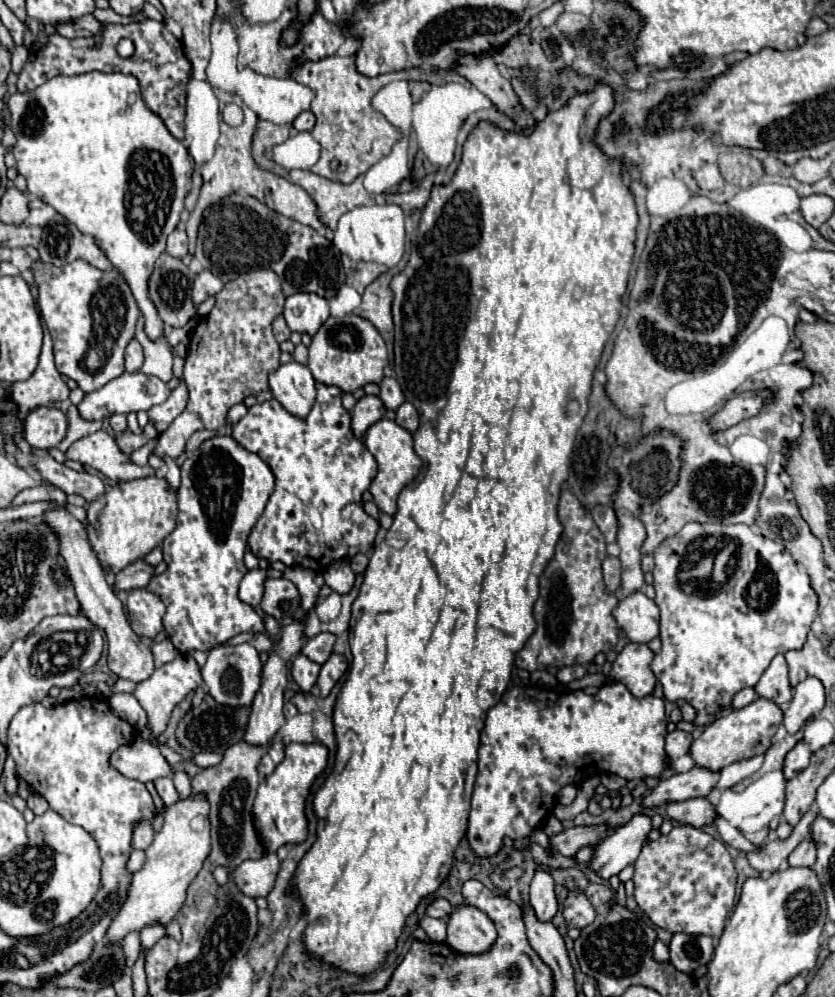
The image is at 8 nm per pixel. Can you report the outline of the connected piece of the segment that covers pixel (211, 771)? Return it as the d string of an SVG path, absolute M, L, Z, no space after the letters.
M238 742L230 746L218 766L202 770L198 776L192 778L192 794L204 794L210 804L210 834L212 834L212 852L208 862L212 866L226 866L236 868L248 858L262 858L264 850L260 852L260 840L254 830L252 822L252 802L256 796L258 780L258 764L268 748L252 748L246 742Z

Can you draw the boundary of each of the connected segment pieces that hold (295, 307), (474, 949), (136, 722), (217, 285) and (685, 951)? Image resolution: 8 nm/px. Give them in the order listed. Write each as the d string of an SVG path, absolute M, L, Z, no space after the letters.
M298 292L290 298L286 298L284 304L284 320L292 332L314 336L318 328L328 320L328 300Z
M460 906L450 914L446 944L462 954L482 954L494 946L494 922L474 906Z
M116 694L108 700L108 704L118 716L122 716L122 720L126 720L136 728L147 726L146 710L138 704L138 700L132 694Z
M202 270L200 274L196 274L194 278L194 288L192 288L192 300L194 304L204 302L210 296L216 296L220 290L224 288L224 282L214 276L210 270Z
M674 934L670 942L670 964L678 972L692 974L696 968L704 966L714 952L714 940L710 936L694 934Z

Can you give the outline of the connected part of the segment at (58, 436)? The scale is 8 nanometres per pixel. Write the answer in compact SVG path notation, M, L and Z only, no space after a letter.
M36 408L28 414L24 422L24 440L38 450L50 450L60 444L68 428L66 414L58 408Z

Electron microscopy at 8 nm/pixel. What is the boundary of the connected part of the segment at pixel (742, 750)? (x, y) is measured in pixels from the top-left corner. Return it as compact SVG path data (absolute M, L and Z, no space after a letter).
M758 698L752 704L748 704L746 708L740 710L730 710L728 714L716 718L712 724L708 724L702 732L700 738L696 738L690 746L690 756L694 760L694 764L698 768L706 768L710 772L720 772L722 768L758 756L758 754L766 754L768 748L772 746L772 736L776 734L776 728L782 722L782 712L780 708L766 700L766 698Z

